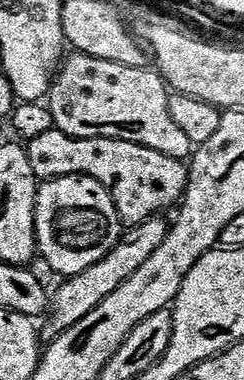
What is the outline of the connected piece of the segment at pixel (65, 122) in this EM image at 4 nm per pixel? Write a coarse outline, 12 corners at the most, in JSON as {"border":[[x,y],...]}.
{"border":[[74,52],[56,129],[192,158],[160,72]]}

